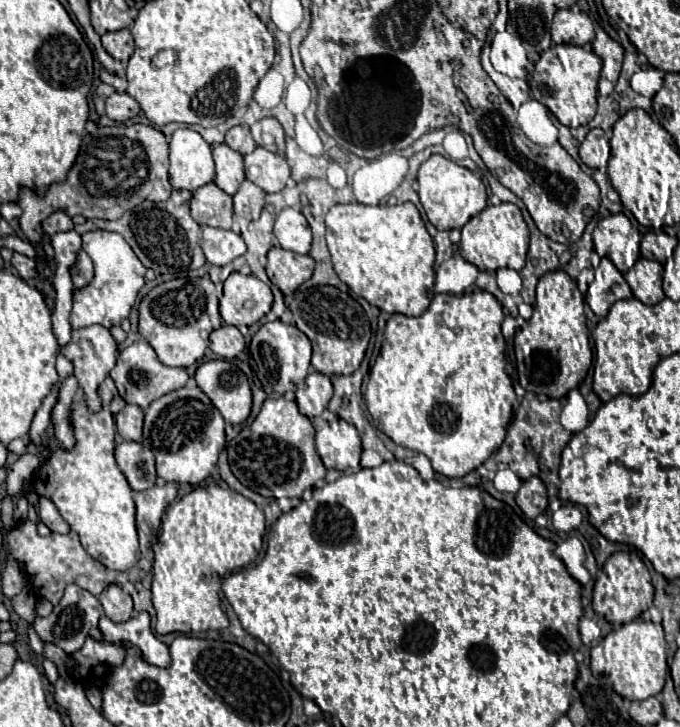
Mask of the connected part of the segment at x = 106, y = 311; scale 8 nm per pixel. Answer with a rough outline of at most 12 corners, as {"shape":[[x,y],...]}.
{"shape":[[84,233],[94,281],[74,293],[72,329],[130,315],[146,267],[120,233]]}

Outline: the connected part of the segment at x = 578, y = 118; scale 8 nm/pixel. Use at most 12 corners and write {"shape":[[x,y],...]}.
{"shape":[[554,45],[534,63],[530,93],[562,125],[596,115],[602,61]]}

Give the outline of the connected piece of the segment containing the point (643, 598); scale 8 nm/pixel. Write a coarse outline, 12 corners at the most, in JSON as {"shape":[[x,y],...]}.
{"shape":[[636,551],[610,555],[594,585],[594,611],[612,625],[652,605]]}

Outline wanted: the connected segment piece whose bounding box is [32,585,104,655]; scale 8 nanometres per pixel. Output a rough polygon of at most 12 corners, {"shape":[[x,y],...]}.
{"shape":[[68,585],[36,635],[72,655],[98,627],[102,605]]}

